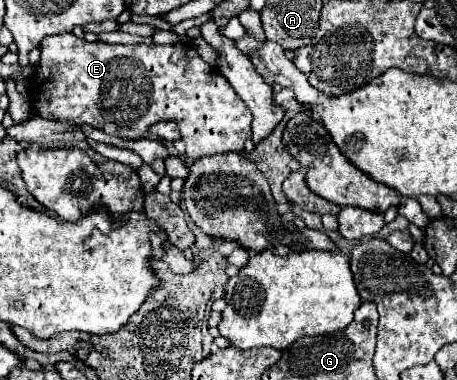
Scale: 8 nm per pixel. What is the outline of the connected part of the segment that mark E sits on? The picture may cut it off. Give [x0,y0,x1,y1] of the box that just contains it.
[29,32,251,160]

